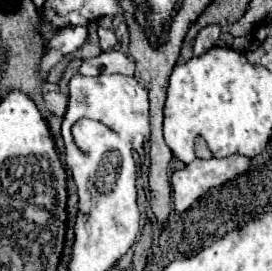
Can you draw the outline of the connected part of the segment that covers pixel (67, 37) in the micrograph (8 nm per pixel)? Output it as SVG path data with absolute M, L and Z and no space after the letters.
M74 25L60 29L52 39L46 41L46 51L60 51L68 55L76 51L88 39L88 25Z

